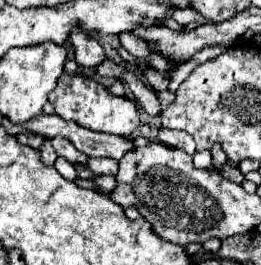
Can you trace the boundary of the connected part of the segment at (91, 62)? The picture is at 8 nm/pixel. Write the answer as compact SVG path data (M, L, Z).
M83 30L71 34L71 42L75 48L75 62L83 68L97 68L105 60L105 52L97 40L89 38Z

